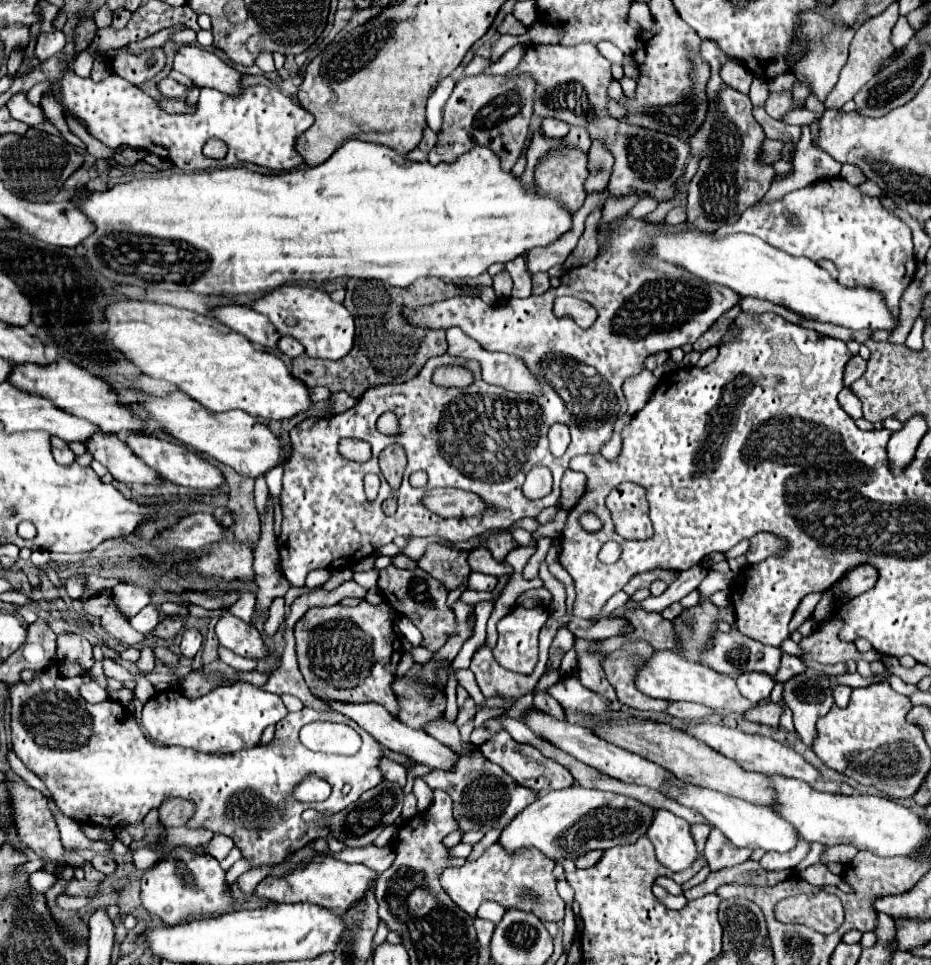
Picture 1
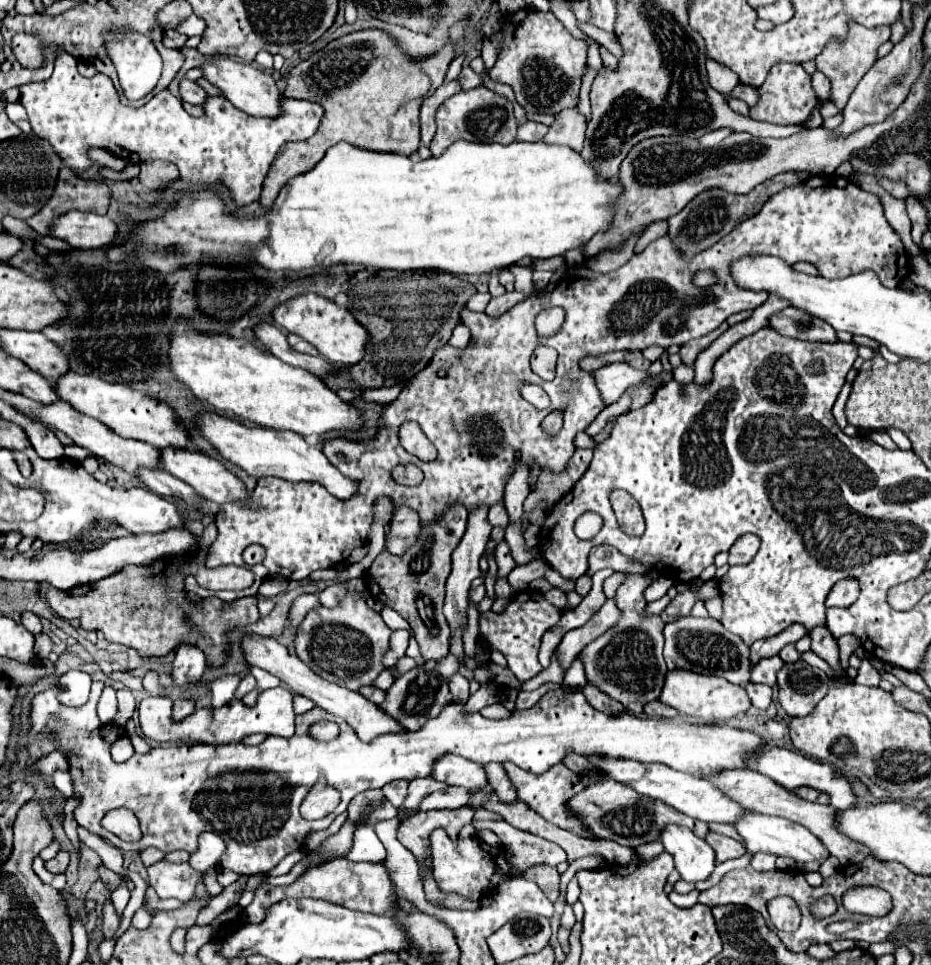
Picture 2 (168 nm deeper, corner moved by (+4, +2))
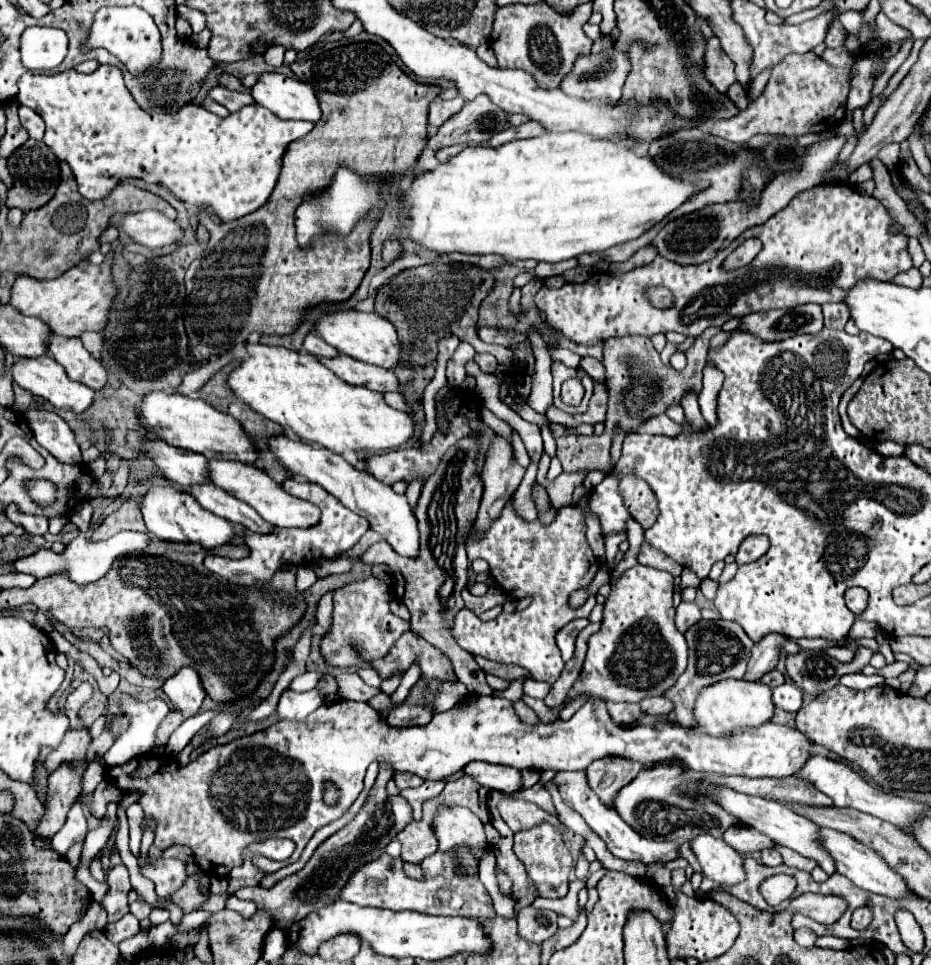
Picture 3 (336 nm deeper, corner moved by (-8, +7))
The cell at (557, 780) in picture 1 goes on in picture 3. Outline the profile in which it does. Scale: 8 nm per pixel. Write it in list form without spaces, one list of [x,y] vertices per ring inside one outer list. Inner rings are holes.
[[[560,771],[554,777],[560,795],[564,799],[566,805],[570,805],[574,811],[578,811],[584,821],[590,825],[590,829],[608,845],[608,849],[620,857],[620,859],[628,859],[628,861],[640,861],[640,863],[666,863],[666,861],[674,861],[678,857],[678,843],[676,841],[650,841],[646,837],[642,837],[640,833],[636,833],[626,821],[622,821],[622,817],[618,817],[616,811],[606,809],[606,805],[602,805],[602,801],[598,801],[598,797],[594,797],[594,791],[588,787],[586,781],[586,773],[584,771]]]

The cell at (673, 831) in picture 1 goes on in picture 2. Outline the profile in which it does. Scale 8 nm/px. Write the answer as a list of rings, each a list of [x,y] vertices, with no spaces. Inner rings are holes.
[[[668,824],[658,838],[668,854],[672,854],[676,870],[682,880],[698,882],[706,880],[714,870],[714,850],[692,830],[676,824]]]

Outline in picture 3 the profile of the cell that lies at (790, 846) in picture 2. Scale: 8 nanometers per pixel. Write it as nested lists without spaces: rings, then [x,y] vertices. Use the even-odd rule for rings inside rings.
[[[822,829],[822,845],[826,845],[826,849],[830,851],[830,855],[834,857],[838,873],[842,873],[844,877],[848,877],[856,887],[866,889],[866,891],[876,893],[876,895],[890,897],[890,899],[904,899],[904,897],[912,895],[912,891],[906,885],[904,877],[898,871],[894,871],[874,849],[862,845],[854,837],[846,835],[846,833],[840,833],[836,829]]]

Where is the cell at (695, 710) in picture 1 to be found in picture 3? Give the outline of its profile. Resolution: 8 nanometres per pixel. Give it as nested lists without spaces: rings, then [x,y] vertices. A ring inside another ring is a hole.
[[[648,697],[646,701],[640,701],[640,709],[646,713],[646,715],[652,715],[652,717],[658,717],[658,715],[670,715],[674,705],[670,699],[666,697]]]

